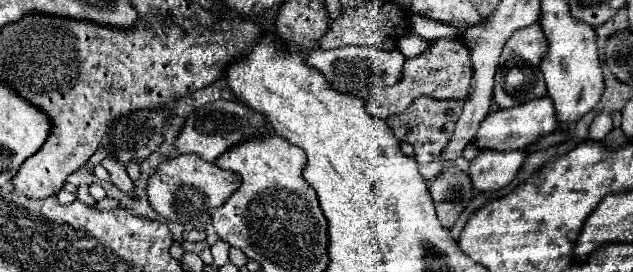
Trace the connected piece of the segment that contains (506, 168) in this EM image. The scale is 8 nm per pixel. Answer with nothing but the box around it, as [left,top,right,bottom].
[470,150,526,192]

